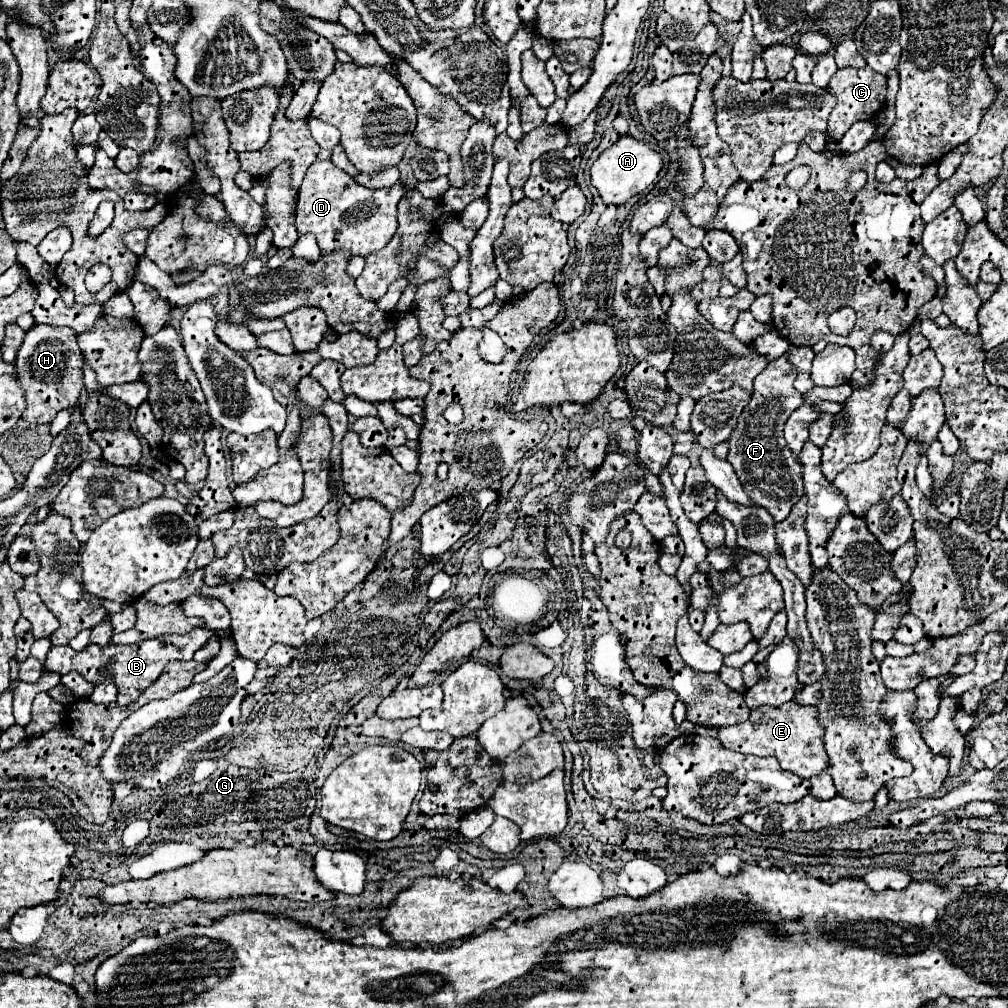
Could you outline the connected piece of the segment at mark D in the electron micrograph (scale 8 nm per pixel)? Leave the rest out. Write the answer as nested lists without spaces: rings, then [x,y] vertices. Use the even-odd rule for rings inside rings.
[[[316,161],[306,171],[298,191],[296,229],[298,233],[312,233],[322,253],[332,253],[332,249],[348,249],[352,255],[366,257],[384,249],[384,245],[388,245],[388,241],[394,237],[398,229],[396,207],[408,191],[410,187],[404,183],[394,185],[394,189],[372,191],[358,185],[332,161]]]

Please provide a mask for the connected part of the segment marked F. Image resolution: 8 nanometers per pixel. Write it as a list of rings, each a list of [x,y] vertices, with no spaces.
[[[786,355],[770,361],[768,367],[756,377],[752,401],[740,415],[740,421],[728,439],[728,463],[736,469],[736,475],[752,503],[764,507],[774,521],[784,521],[792,505],[804,495],[802,465],[798,463],[798,455],[792,455],[784,439],[786,419],[804,403],[802,395],[792,385],[796,373],[798,371]]]

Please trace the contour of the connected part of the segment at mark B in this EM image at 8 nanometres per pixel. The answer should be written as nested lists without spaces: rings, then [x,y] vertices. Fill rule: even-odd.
[[[194,629],[192,633],[186,635],[166,635],[166,637],[156,637],[156,639],[148,639],[148,641],[140,641],[136,645],[108,645],[108,647],[98,647],[98,645],[88,645],[84,651],[76,652],[70,645],[62,645],[62,647],[50,647],[46,661],[44,661],[44,669],[46,671],[54,671],[58,675],[66,675],[71,671],[78,671],[80,675],[84,675],[84,679],[96,683],[100,681],[100,677],[104,677],[104,667],[106,673],[112,673],[112,677],[116,677],[116,685],[118,685],[118,705],[128,705],[132,703],[142,691],[146,691],[162,673],[162,669],[170,663],[170,661],[190,661],[194,657],[194,653],[208,641],[208,637],[214,631],[210,629]]]

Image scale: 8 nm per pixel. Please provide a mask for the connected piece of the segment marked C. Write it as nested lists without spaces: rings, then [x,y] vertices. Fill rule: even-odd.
[[[868,65],[864,69],[838,69],[826,89],[836,97],[836,105],[830,113],[826,131],[826,137],[834,143],[838,143],[856,121],[872,121],[876,113],[880,113],[880,109],[886,105],[886,75],[876,73]]]

